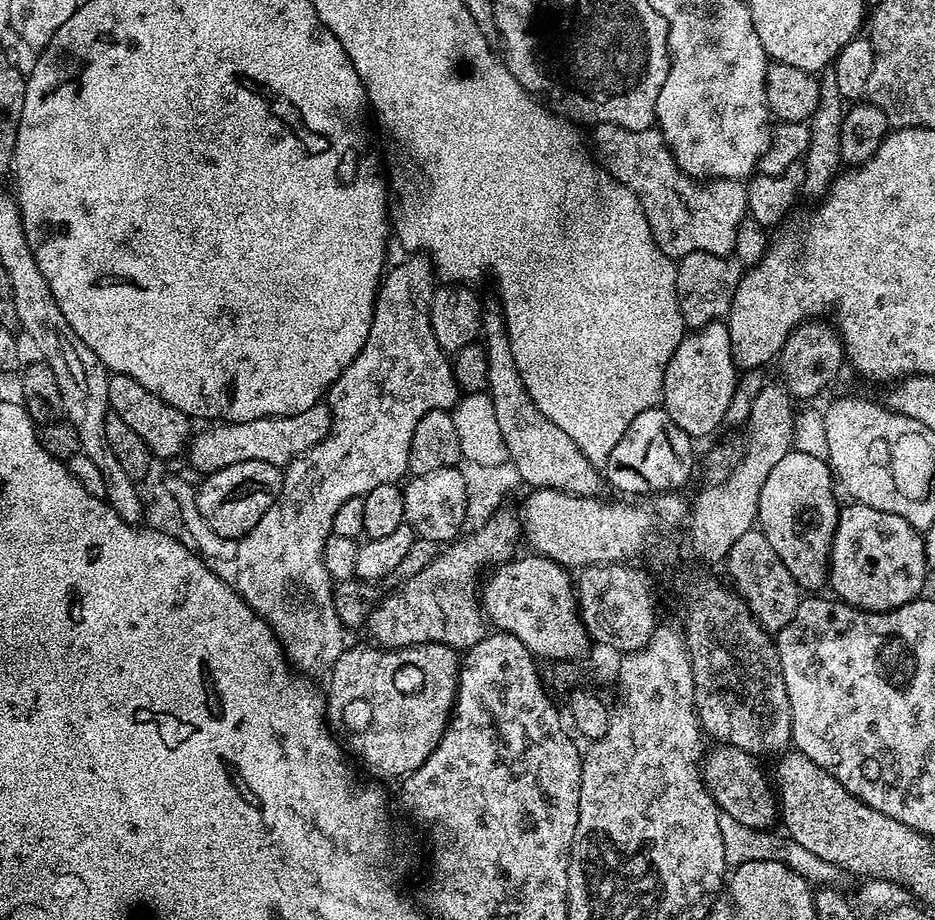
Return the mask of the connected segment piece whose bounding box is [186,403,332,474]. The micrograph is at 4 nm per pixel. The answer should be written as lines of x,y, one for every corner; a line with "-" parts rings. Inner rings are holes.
323,403
293,416
271,416
241,424
220,422
205,427
208,428
205,432
197,431
189,439
186,457
200,474
217,472
219,468
234,466
234,462
270,462
286,466
315,444
322,443
330,435
331,426
332,414

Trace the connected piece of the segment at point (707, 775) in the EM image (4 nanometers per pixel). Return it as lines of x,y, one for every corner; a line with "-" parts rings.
720,744
712,753
705,755
702,760
702,775
708,793
714,798
716,807
721,812
730,814
730,818
742,822
742,826
762,828
773,827
772,823
778,820
778,801
773,785
764,777
759,768
757,757
751,752
743,752
729,744

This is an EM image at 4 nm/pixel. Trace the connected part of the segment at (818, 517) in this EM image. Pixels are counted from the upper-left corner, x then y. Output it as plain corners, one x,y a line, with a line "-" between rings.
793,450
770,470
762,486
762,498
758,498
759,531
763,532
766,542
774,546
774,554
782,558
801,590
820,590
830,580
832,537
836,535
841,509
832,493
832,484
834,488
827,459

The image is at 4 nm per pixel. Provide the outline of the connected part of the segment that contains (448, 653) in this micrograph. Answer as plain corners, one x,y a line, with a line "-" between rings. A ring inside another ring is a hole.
360,644
357,648
345,647
342,655
332,663
327,677
326,716
329,721
338,719
344,704
352,704
355,700
361,700
366,707
372,708
372,725
361,736
353,738
352,748
360,752
365,766
374,775
384,780
392,780
395,776
403,778
421,768
448,729
452,705
456,702
456,683
460,680
461,657
457,649
445,644
415,644
405,648
368,644

